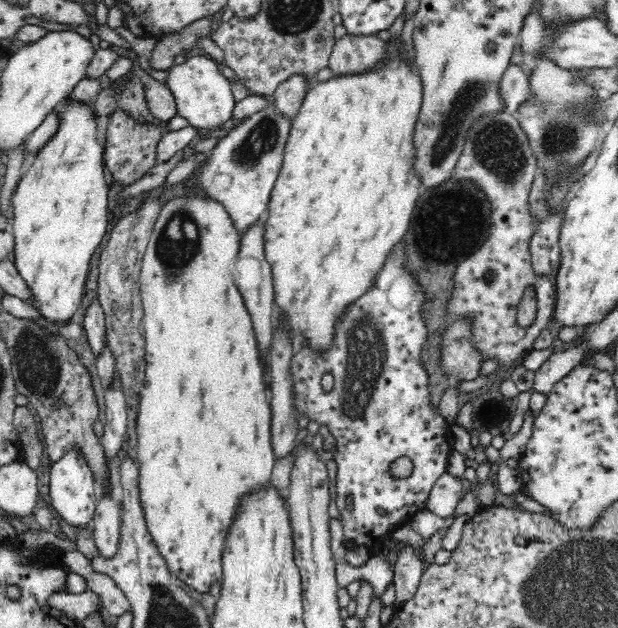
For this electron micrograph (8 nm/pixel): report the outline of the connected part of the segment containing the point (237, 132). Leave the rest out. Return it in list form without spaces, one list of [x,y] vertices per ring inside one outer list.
[[[275,104],[266,105],[256,114],[251,114],[248,118],[244,118],[231,131],[224,136],[216,144],[214,149],[208,154],[208,158],[204,164],[194,172],[193,178],[188,182],[192,182],[192,189],[196,190],[196,184],[200,184],[200,188],[206,190],[206,194],[218,198],[220,202],[226,204],[226,210],[230,210],[230,216],[234,218],[234,225],[244,233],[250,225],[258,222],[258,220],[266,216],[266,208],[271,200],[272,190],[278,174],[283,165],[283,154],[292,128],[293,119],[282,113]]]

